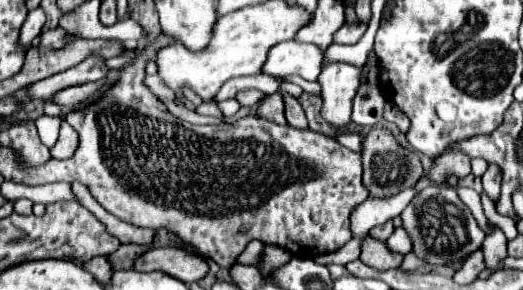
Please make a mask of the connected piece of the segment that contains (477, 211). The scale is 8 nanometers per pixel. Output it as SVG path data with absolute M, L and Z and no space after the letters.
M454 186L454 188L456 188L456 192L458 192L458 196L460 196L460 200L470 208L470 212L472 212L472 216L476 218L476 222L480 224L480 228L488 234L490 224L488 224L488 220L486 220L486 216L484 216L482 202L480 202L480 194L474 192L474 190L470 190L470 188L460 188L460 186Z

